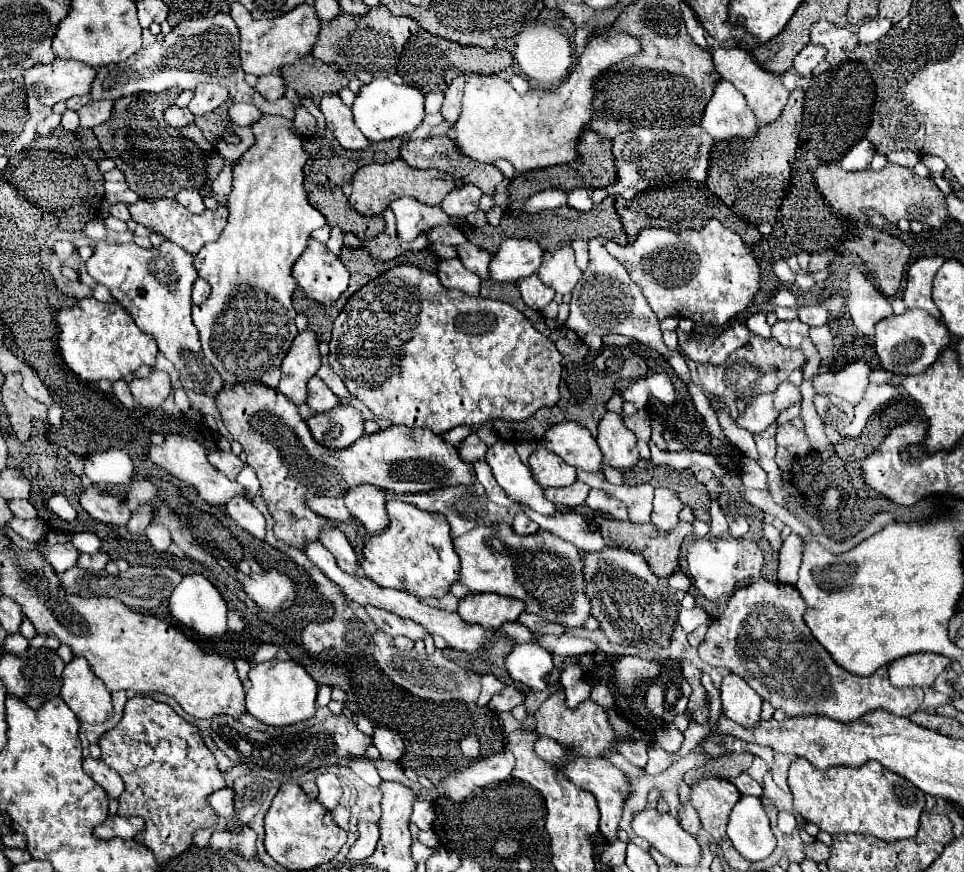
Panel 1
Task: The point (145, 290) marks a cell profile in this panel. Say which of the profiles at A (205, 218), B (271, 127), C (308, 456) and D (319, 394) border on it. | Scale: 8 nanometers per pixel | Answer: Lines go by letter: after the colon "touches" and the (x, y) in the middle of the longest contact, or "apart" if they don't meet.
A: touches (180, 246)
B: touches (202, 349)
C: touches (220, 391)
D: apart

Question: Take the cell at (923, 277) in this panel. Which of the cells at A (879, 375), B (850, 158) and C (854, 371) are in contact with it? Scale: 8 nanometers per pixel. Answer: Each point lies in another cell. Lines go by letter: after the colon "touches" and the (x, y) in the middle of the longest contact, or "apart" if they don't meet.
A: apart
B: apart
C: apart

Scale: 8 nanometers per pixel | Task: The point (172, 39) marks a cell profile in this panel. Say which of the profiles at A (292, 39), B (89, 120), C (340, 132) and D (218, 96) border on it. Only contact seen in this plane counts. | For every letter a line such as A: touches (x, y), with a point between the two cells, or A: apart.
A: touches (238, 43)
B: touches (94, 100)
C: touches (324, 116)
D: touches (216, 84)

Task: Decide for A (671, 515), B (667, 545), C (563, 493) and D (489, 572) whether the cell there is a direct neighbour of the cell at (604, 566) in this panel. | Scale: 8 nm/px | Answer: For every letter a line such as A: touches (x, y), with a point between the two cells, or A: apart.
A: apart
B: touches (646, 562)
C: apart
D: touches (585, 583)

